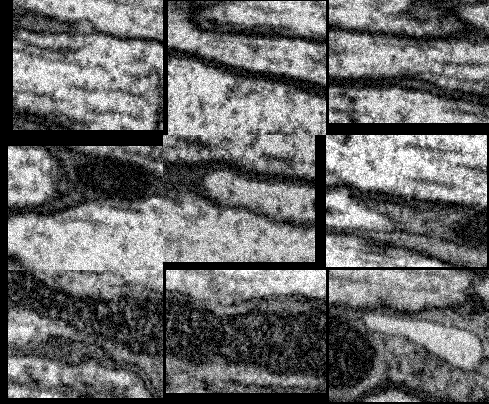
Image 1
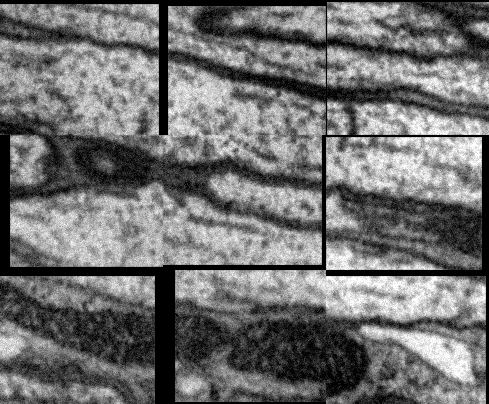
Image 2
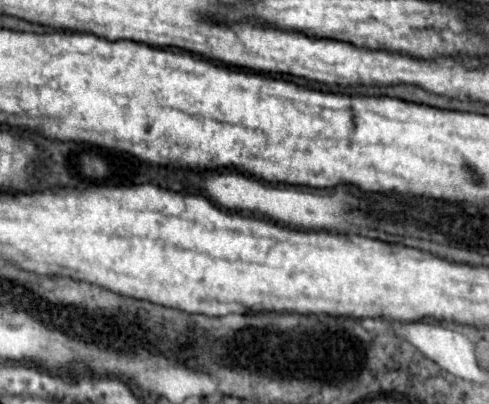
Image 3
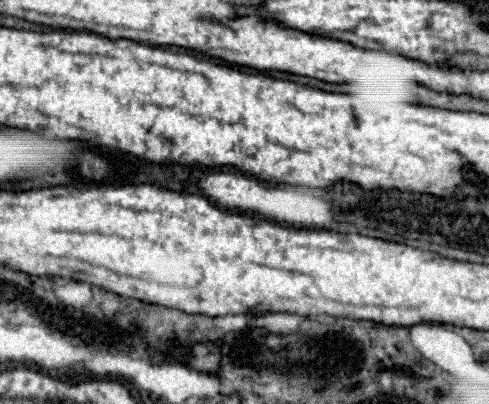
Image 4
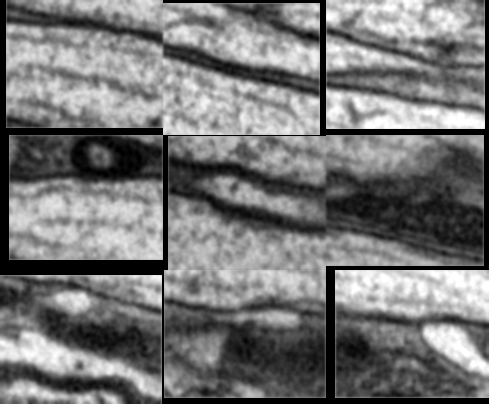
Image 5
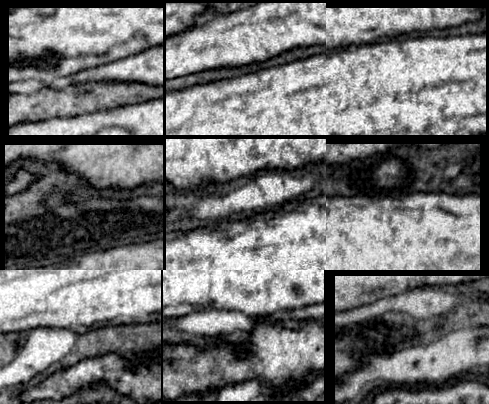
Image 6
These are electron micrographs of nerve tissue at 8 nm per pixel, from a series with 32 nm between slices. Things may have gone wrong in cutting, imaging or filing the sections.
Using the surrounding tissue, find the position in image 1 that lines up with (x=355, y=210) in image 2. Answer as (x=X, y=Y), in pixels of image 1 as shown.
(x=360, y=205)

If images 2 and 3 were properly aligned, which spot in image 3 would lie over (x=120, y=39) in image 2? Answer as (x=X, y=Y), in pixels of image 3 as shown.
(x=124, y=35)

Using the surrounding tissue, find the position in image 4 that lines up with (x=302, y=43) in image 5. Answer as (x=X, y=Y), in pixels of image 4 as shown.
(x=309, y=40)

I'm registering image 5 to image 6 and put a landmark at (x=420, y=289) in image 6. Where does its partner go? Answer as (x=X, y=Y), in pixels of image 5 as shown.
(x=75, y=288)

